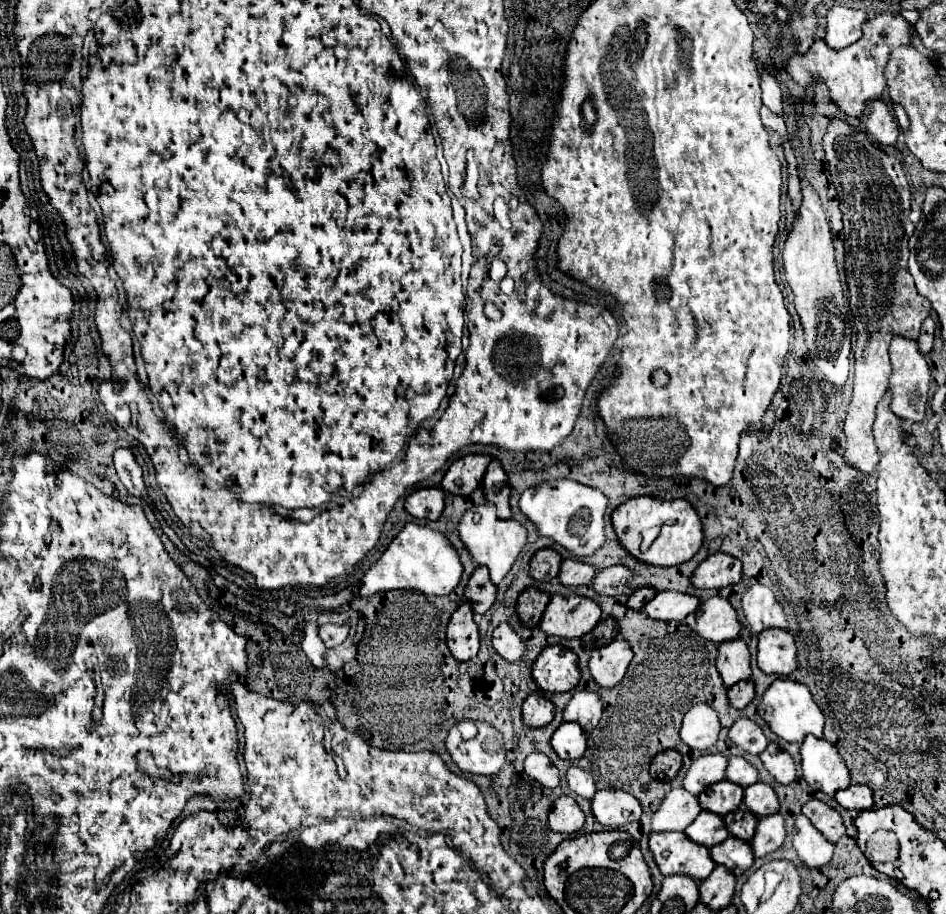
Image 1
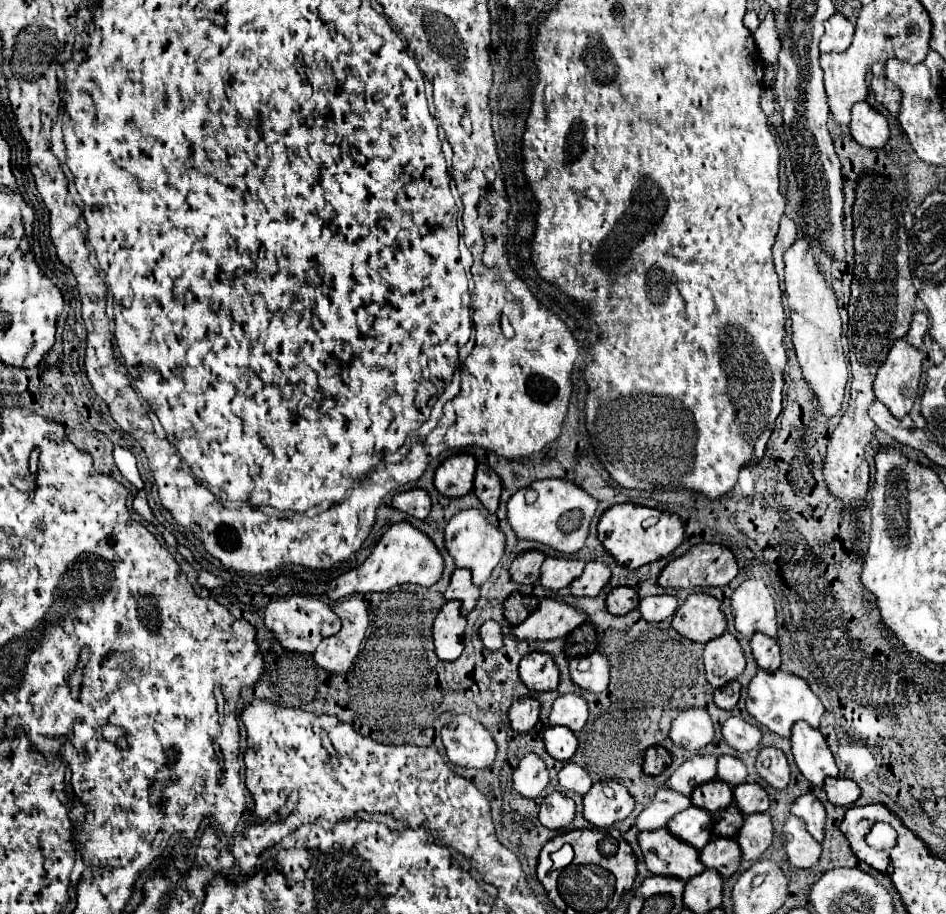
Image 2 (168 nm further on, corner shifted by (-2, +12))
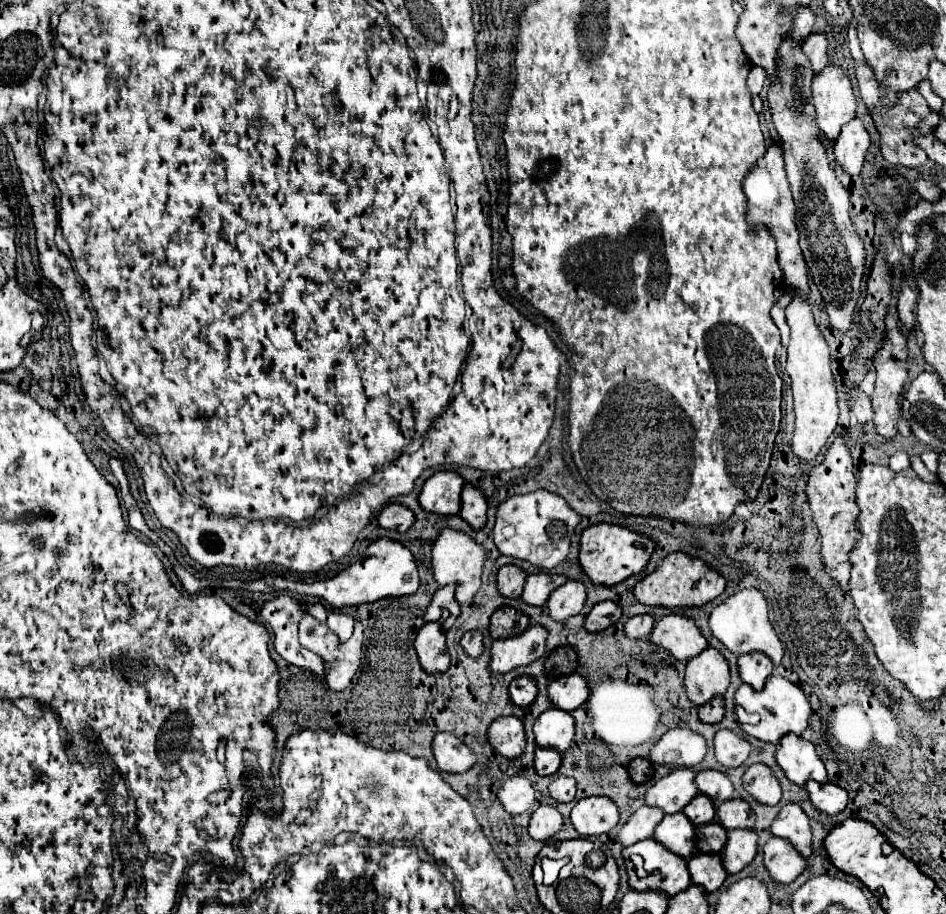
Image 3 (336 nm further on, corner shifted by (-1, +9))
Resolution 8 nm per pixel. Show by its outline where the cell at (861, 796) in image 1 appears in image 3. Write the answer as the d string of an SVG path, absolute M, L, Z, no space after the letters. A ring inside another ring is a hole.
M809 780L805 784L809 796L811 796L811 802L817 810L825 812L825 814L839 814L841 810L845 810L847 802L849 802L849 794L847 790L843 790L841 786L833 784L833 782L815 782L815 780Z

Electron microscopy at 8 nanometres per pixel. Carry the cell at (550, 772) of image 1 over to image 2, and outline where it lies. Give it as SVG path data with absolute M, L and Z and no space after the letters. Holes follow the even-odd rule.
M528 753L512 775L514 791L524 799L534 799L546 789L546 785L548 785L548 771L544 761L538 755Z

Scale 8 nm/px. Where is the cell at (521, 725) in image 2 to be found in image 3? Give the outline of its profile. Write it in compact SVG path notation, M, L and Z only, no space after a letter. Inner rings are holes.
M501 716L489 726L489 742L507 758L517 758L525 750L525 724L517 716Z

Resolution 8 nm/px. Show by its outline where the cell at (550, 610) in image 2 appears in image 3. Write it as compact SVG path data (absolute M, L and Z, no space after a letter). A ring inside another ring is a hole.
M529 626L523 634L515 638L495 640L491 648L493 656L489 666L495 674L509 672L517 666L527 666L545 654L545 642L547 642L545 626Z

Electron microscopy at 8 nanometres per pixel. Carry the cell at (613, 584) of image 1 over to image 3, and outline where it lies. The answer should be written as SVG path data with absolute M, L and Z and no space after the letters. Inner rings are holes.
M569 580L567 584L559 586L551 598L547 600L547 606L549 606L549 614L563 622L565 618L569 616L575 616L581 612L583 604L587 600L587 588L581 580Z

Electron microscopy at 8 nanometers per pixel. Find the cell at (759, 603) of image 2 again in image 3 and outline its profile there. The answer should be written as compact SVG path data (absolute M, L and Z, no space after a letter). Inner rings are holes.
M745 588L739 590L737 594L729 596L723 604L719 604L709 618L709 626L715 638L719 638L731 652L737 654L747 654L753 650L765 652L773 664L777 666L783 658L783 644L777 638L771 622L769 622L769 610L767 610L767 600L761 590L757 588Z

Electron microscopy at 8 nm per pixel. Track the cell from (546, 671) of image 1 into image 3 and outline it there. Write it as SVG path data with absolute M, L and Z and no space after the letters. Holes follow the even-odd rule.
M525 674L525 676L519 676L511 682L509 686L509 692L511 692L511 698L517 706L527 706L527 704L533 704L533 698L537 696L537 684L535 684L535 678Z

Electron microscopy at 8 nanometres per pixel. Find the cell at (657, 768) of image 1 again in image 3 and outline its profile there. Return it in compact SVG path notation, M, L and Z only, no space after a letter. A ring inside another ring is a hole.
M635 758L631 764L629 764L629 774L631 774L631 780L633 782L647 782L653 778L653 772L655 768L651 766L651 762L647 758Z

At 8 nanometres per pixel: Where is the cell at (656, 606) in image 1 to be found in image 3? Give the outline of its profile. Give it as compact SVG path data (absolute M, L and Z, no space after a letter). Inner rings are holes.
M637 614L633 618L629 618L625 622L625 634L629 638L643 638L643 636L649 636L651 630L655 626L655 616L651 614Z

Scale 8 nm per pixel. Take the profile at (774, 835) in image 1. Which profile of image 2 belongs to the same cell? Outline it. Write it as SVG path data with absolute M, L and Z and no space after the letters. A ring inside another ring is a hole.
M768 813L746 815L736 835L736 843L740 845L742 859L756 861L772 843L772 821L768 819Z

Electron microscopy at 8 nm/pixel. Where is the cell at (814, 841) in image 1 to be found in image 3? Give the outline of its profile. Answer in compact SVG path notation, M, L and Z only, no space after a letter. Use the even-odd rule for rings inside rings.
M773 836L763 846L763 854L765 854L767 870L777 882L783 882L783 884L793 882L807 866L807 860L801 858L801 854L793 846L789 846L785 838Z

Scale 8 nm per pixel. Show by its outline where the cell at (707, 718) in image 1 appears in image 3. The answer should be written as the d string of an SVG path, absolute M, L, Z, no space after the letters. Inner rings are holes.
M673 728L667 730L661 740L653 746L649 760L653 764L667 764L667 766L697 766L703 762L707 754L707 740L691 732L689 728Z

